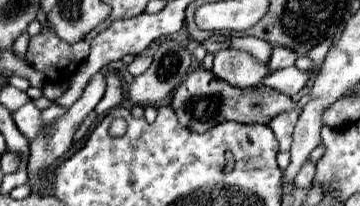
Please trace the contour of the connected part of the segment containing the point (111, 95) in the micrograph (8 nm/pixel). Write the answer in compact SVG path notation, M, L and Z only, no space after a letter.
M111 74L111 76L107 76L107 90L105 90L105 96L103 96L101 102L95 106L97 116L101 116L103 112L111 110L111 108L117 106L121 100L123 100L123 92L121 92L119 76L117 76L117 74Z

